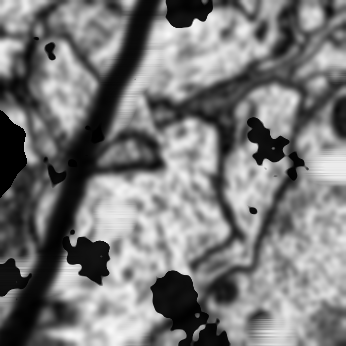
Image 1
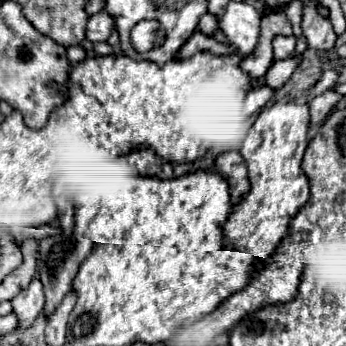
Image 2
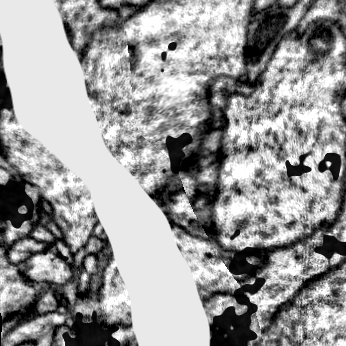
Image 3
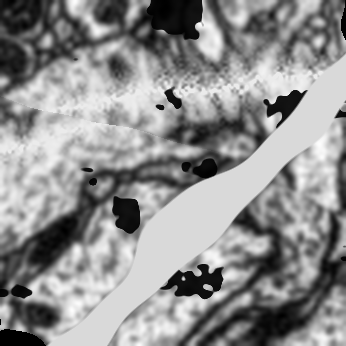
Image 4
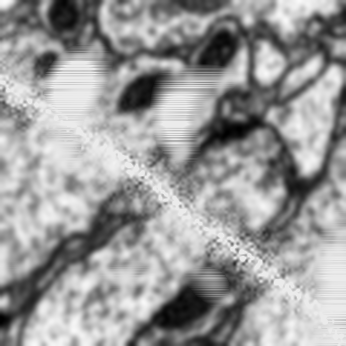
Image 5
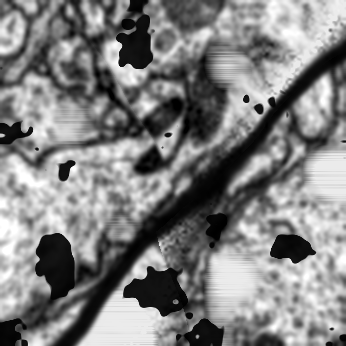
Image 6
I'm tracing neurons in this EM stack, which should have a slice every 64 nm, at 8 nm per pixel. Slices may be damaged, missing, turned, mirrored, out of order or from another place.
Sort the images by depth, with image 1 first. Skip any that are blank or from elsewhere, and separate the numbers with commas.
1, 2, 3, 4, 5, 6

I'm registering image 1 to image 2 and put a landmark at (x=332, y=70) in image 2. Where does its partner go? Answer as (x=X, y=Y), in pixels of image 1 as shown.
(x=327, y=54)

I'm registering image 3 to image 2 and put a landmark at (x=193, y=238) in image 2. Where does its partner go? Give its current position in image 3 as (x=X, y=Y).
(x=276, y=221)

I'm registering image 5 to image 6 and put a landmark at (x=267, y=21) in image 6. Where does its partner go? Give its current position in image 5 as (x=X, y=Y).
(x=266, y=10)

